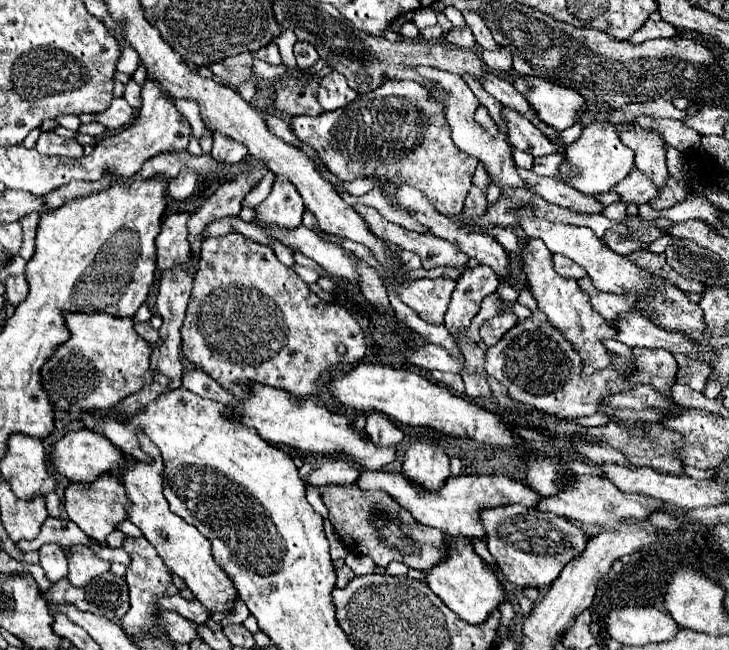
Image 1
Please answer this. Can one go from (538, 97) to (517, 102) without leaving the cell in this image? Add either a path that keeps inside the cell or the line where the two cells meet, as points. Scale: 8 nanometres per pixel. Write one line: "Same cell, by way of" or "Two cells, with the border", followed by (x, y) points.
Two cells, with the border (513, 84), (516, 90), (525, 96), (529, 107), (537, 113), (539, 119), (546, 123), (547, 127), (556, 129), (558, 132)

